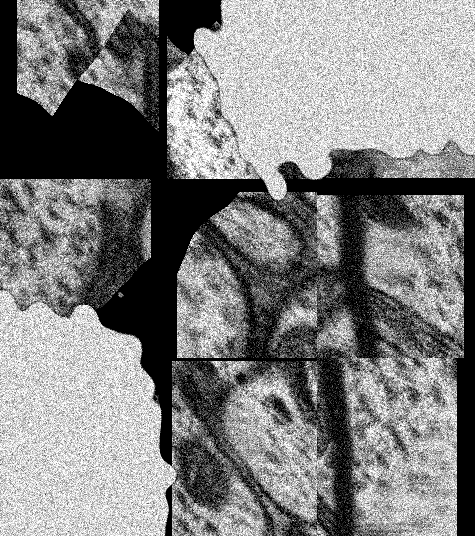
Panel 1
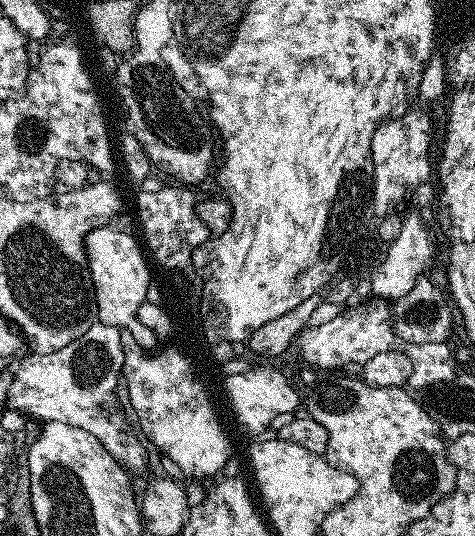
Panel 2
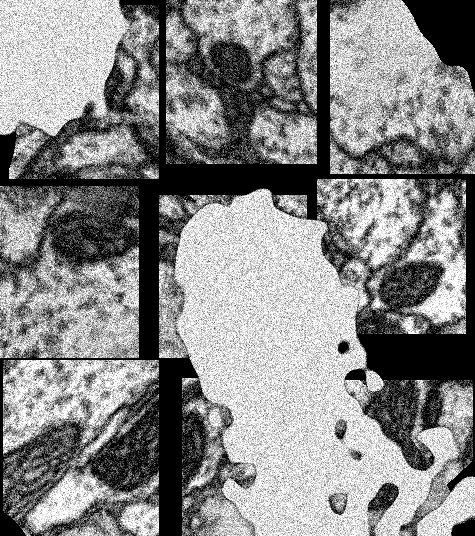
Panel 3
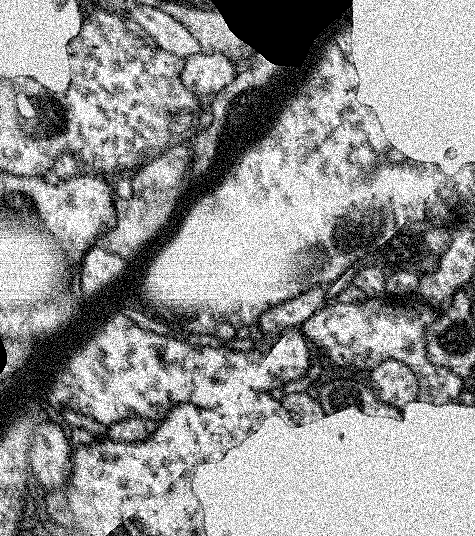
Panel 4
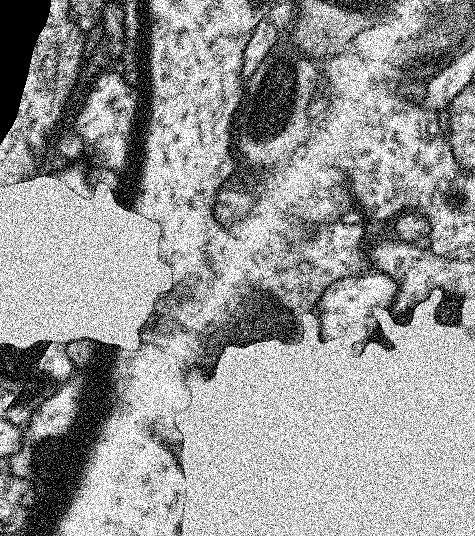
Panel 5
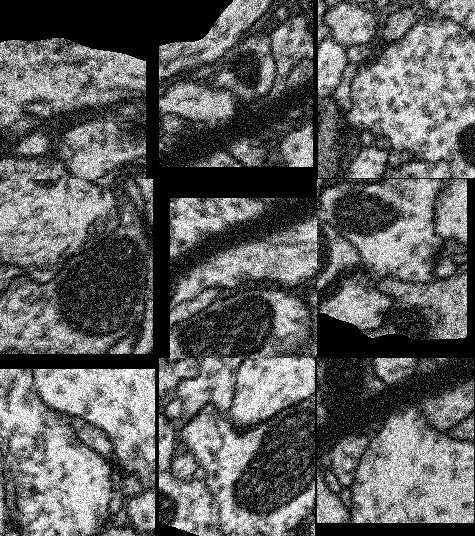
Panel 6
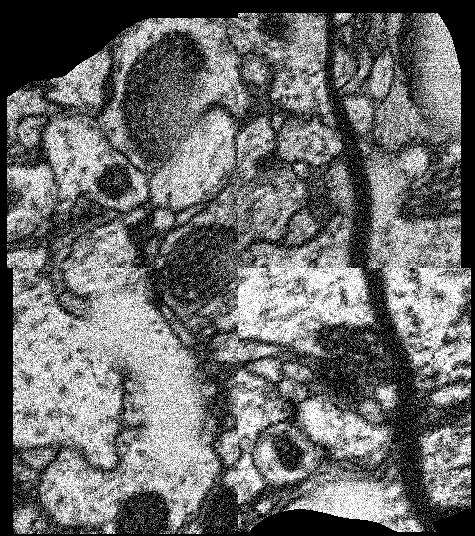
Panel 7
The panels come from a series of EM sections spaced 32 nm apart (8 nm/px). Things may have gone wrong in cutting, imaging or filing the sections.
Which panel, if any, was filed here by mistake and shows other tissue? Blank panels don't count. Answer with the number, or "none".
1

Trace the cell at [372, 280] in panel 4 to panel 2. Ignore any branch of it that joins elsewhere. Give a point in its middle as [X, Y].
[341, 293]

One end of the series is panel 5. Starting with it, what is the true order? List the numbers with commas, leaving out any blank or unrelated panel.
5, 7, 2, 6, 3, 4

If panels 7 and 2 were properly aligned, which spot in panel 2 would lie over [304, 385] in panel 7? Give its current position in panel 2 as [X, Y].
[358, 288]

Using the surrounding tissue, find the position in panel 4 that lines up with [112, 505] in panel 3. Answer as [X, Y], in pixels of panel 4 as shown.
[242, 72]

